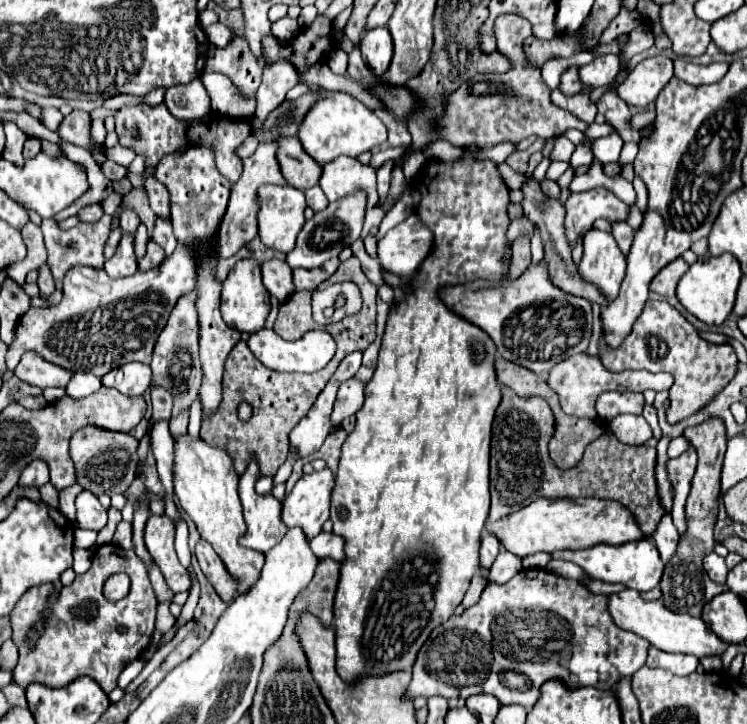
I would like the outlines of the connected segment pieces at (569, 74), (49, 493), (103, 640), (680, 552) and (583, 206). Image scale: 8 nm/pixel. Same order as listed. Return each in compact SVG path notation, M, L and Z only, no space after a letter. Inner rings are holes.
M570 66L562 76L560 76L560 90L566 94L566 96L574 96L574 94L580 94L586 86L582 84L580 80L580 74L578 74L578 66Z
M50 482L50 484L44 484L44 486L40 488L40 498L42 498L46 504L58 508L58 492L56 492L56 488L52 488L52 482Z
M104 544L96 548L92 558L92 568L84 574L78 574L70 586L60 588L60 600L52 606L48 628L42 638L30 648L24 642L24 634L32 622L38 620L40 612L46 608L46 594L50 594L54 584L42 584L30 588L24 598L18 600L16 608L10 612L12 640L18 646L20 658L12 672L14 684L28 688L32 682L40 682L48 688L68 686L80 676L90 676L100 684L100 688L110 694L118 686L118 676L122 670L150 646L156 620L156 594L150 586L144 564L134 550L124 550L116 544ZM114 572L126 572L132 580L132 588L126 600L110 602L102 596L102 584ZM124 628L124 632L118 632Z
M712 416L704 420L698 426L690 426L684 430L684 438L696 448L698 452L698 468L692 480L692 490L686 502L686 532L680 536L680 544L676 548L676 556L666 564L660 590L662 590L662 602L672 612L684 612L684 614L702 614L702 608L708 600L718 596L720 592L726 592L726 584L716 584L708 578L708 574L702 568L702 558L712 552L714 548L714 522L718 512L718 494L720 494L720 468L726 452L726 426L724 420L718 416Z
M592 188L586 192L572 194L564 208L566 208L566 234L570 246L574 246L576 238L584 236L584 232L592 228L596 218L606 218L614 222L626 220L628 216L628 204L618 200L606 188Z

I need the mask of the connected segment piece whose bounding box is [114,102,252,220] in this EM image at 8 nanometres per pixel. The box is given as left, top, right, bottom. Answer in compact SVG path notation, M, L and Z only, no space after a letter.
M164 102L158 106L150 106L150 104L124 106L124 108L116 110L114 120L116 120L116 134L120 138L120 144L126 148L132 148L136 154L142 154L146 158L146 176L148 178L146 178L144 186L146 186L146 192L150 198L150 208L162 220L170 220L170 192L164 188L164 184L160 184L154 178L154 172L156 172L156 164L168 152L176 152L182 146L208 146L214 150L214 160L216 160L218 172L222 172L222 176L226 176L230 180L230 184L234 184L240 178L242 160L238 156L234 156L234 148L240 146L242 140L252 132L250 120L225 116L221 116L220 119L219 115L213 113L193 121L176 120L176 116L172 116L168 112Z

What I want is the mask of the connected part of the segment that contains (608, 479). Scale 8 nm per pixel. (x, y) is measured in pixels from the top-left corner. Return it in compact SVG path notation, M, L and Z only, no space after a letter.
M502 388L502 402L496 410L494 426L492 426L492 458L490 458L490 494L492 494L492 506L488 522L502 520L504 516L510 516L512 512L524 508L524 504L530 504L532 500L538 500L538 496L544 498L580 498L580 496L596 496L596 498L614 498L620 500L626 508L630 508L636 514L636 520L642 528L642 532L650 538L656 530L656 524L660 522L664 508L660 506L658 494L656 494L656 480L654 480L654 462L656 462L656 450L650 446L626 446L612 432L604 430L604 434L588 444L584 458L580 460L578 468L572 470L558 470L554 462L548 456L548 440L554 434L554 416L546 400L542 398L518 398L510 388Z

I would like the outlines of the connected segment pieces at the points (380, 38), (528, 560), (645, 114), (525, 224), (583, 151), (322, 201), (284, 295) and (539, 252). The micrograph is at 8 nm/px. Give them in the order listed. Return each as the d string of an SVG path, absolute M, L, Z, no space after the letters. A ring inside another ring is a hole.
M382 26L382 28L368 30L366 36L360 40L360 50L370 72L376 76L382 76L388 70L394 54L394 44L388 28Z
M538 552L538 554L526 556L526 558L522 560L522 566L524 566L524 568L546 568L548 562L550 562L550 554Z
M642 110L640 114L636 114L636 116L630 120L630 126L632 126L634 130L642 130L642 128L644 128L644 126L648 126L655 117L655 110Z
M522 218L522 220L512 220L510 224L510 230L508 230L508 240L514 242L518 234L530 234L532 236L532 222L528 218Z
M580 144L576 146L576 150L573 152L570 158L570 164L577 168L583 165L592 164L592 152L590 152L589 144Z
M320 186L308 188L304 194L306 194L306 204L308 204L314 212L322 212L322 210L328 206L328 200L326 200L326 196L324 196L324 192L322 192Z
M268 260L262 264L262 282L266 290L280 302L286 302L294 294L292 270L282 260Z
M535 225L534 226L534 235L532 237L532 262L540 262L544 258L544 248L542 244L542 238L540 238L540 230Z

